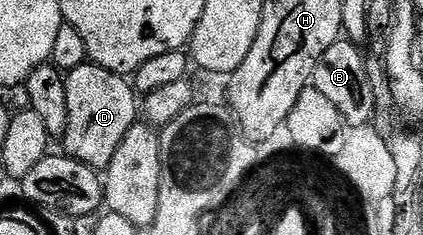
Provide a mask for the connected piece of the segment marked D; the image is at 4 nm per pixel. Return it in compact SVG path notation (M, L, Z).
M88 61L66 72L63 84L69 100L69 125L61 137L62 150L85 165L105 169L113 161L117 145L137 121L137 92L132 80Z

